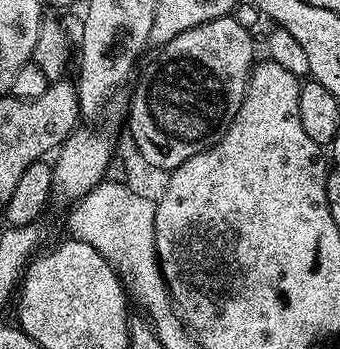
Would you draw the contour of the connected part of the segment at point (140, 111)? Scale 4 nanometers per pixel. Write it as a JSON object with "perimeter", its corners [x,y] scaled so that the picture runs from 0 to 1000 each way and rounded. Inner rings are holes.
{"perimeter":[[[674,46],[582,69],[582,80],[559,80],[512,103],[512,115],[456,146],[459,158],[435,181],[421,181],[424,203],[388,258],[388,304],[382,292],[371,315],[371,361],[388,375],[418,447],[465,481],[509,490],[559,458],[559,447],[582,447],[635,407],[662,341],[700,332],[700,309],[712,304],[729,249],[729,218],[741,209],[747,163],[741,166],[741,109],[729,100],[726,80],[688,54],[691,49]]]}

